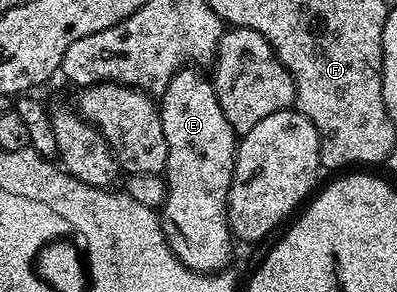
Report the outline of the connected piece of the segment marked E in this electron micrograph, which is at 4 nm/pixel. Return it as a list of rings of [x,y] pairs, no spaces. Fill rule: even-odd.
[[[192,66],[181,68],[171,77],[164,95],[159,99],[163,137],[167,137],[167,165],[163,172],[165,180],[165,200],[159,208],[161,228],[167,237],[167,245],[179,257],[183,265],[192,271],[202,271],[212,275],[215,271],[224,271],[230,266],[235,240],[229,229],[229,190],[231,177],[235,169],[239,136],[231,129],[223,109],[219,109],[217,94],[212,82],[200,75],[200,70]]]

